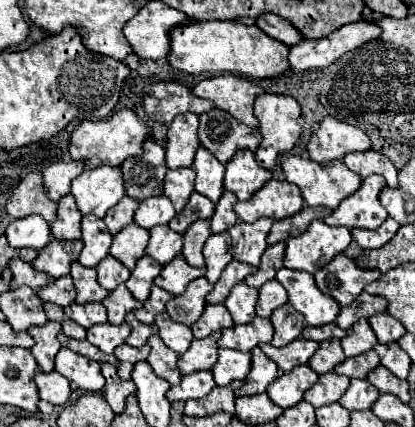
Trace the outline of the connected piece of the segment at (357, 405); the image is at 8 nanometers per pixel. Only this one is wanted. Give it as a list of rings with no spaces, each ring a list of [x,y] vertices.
[[[354,379],[338,403],[348,411],[362,411],[372,409],[378,397],[380,393],[366,379]]]

